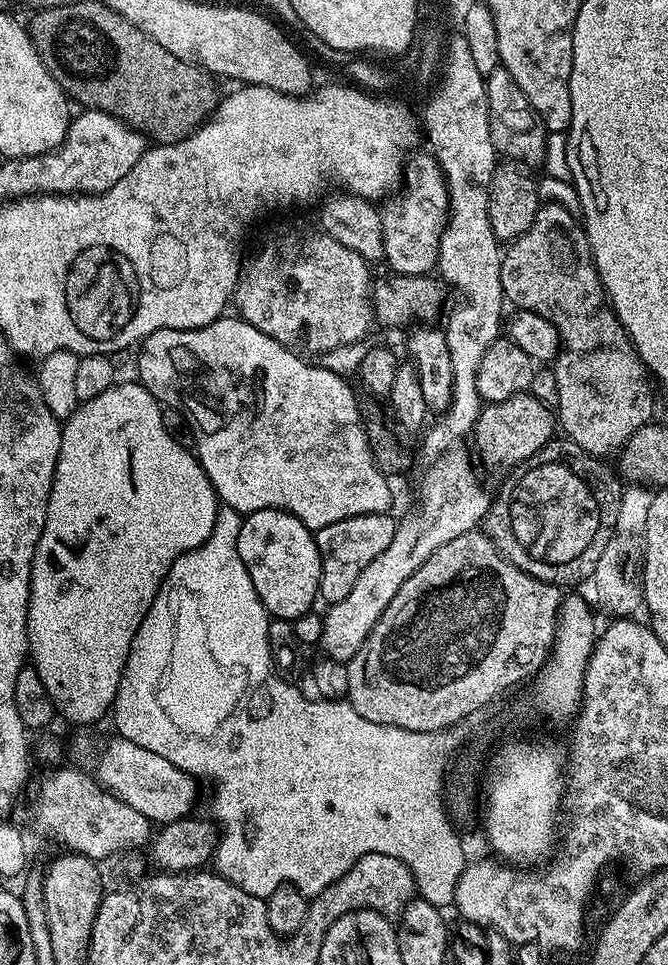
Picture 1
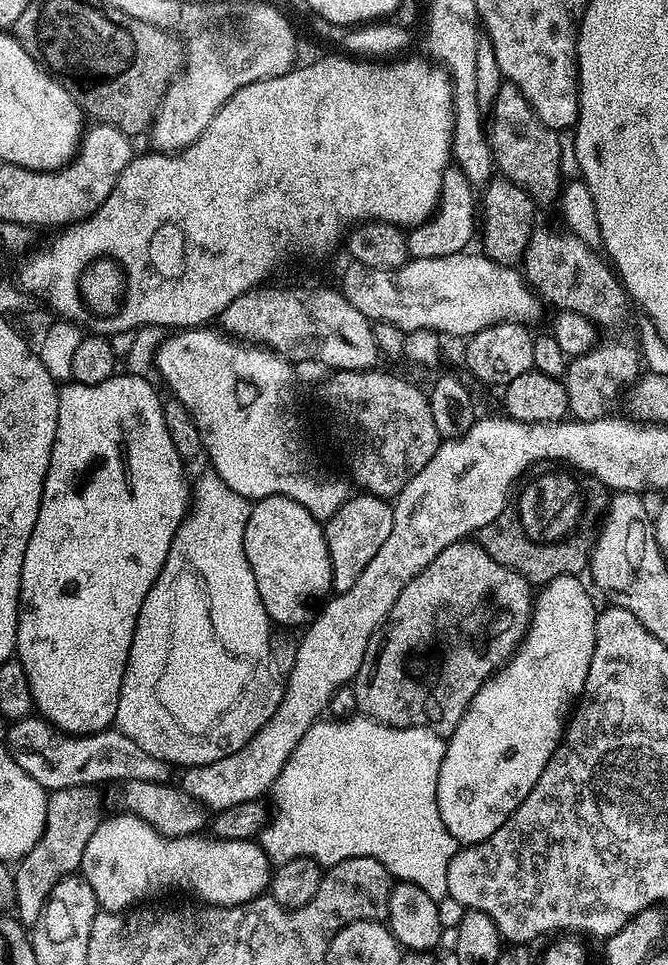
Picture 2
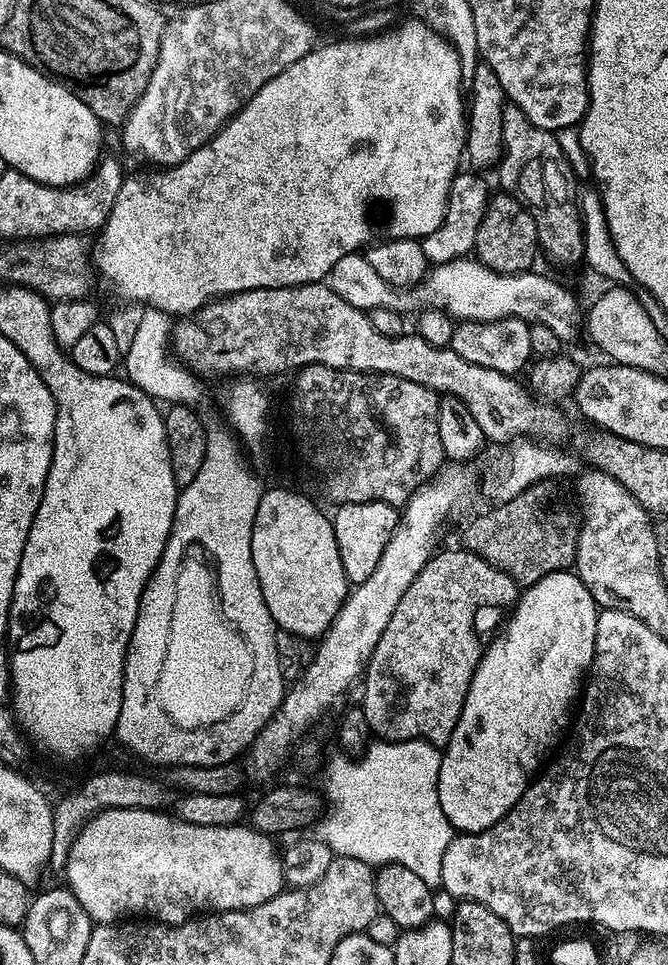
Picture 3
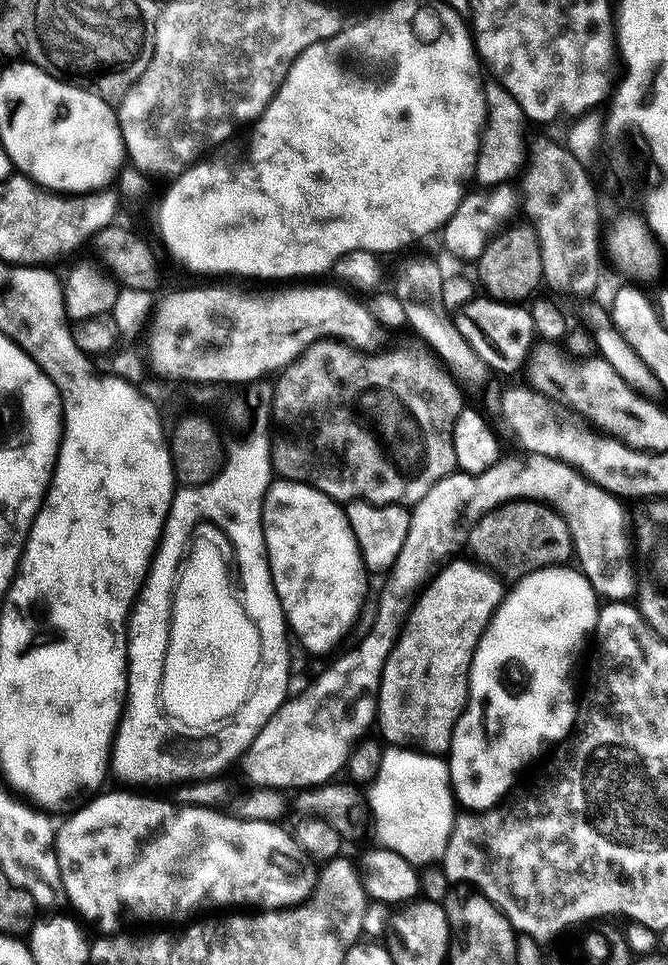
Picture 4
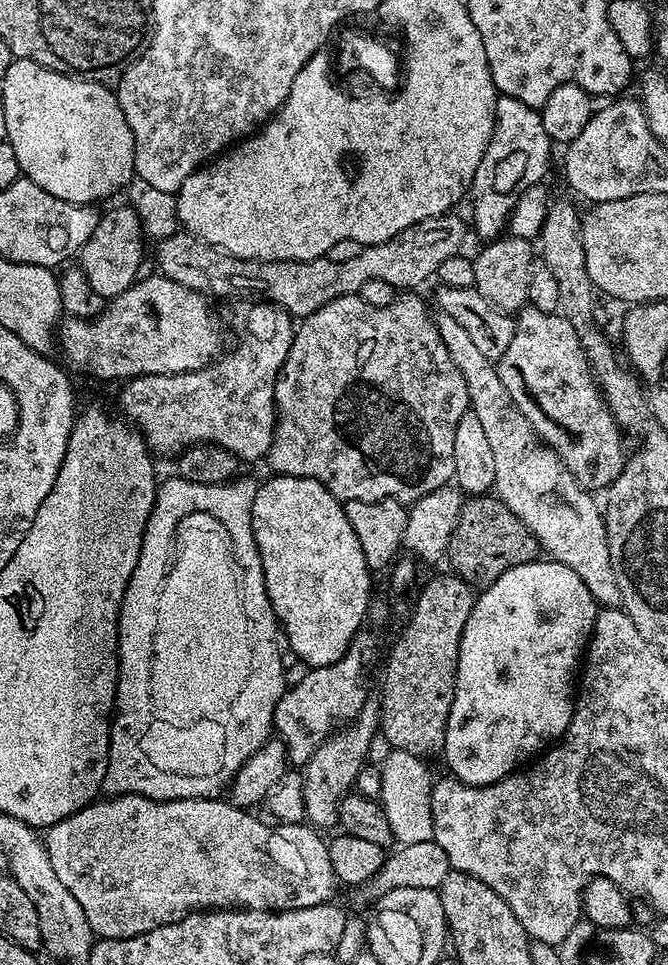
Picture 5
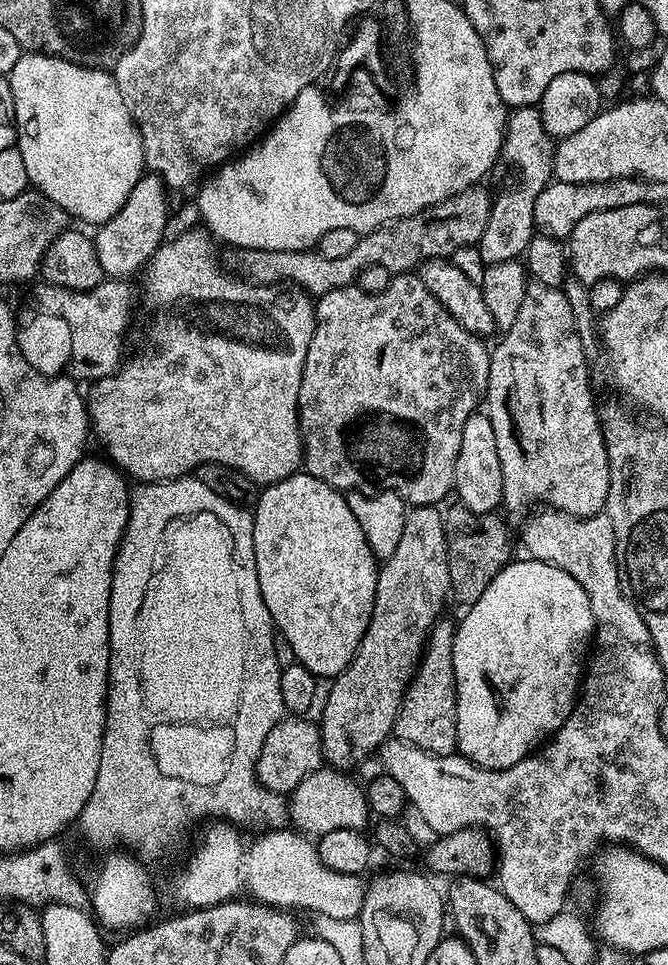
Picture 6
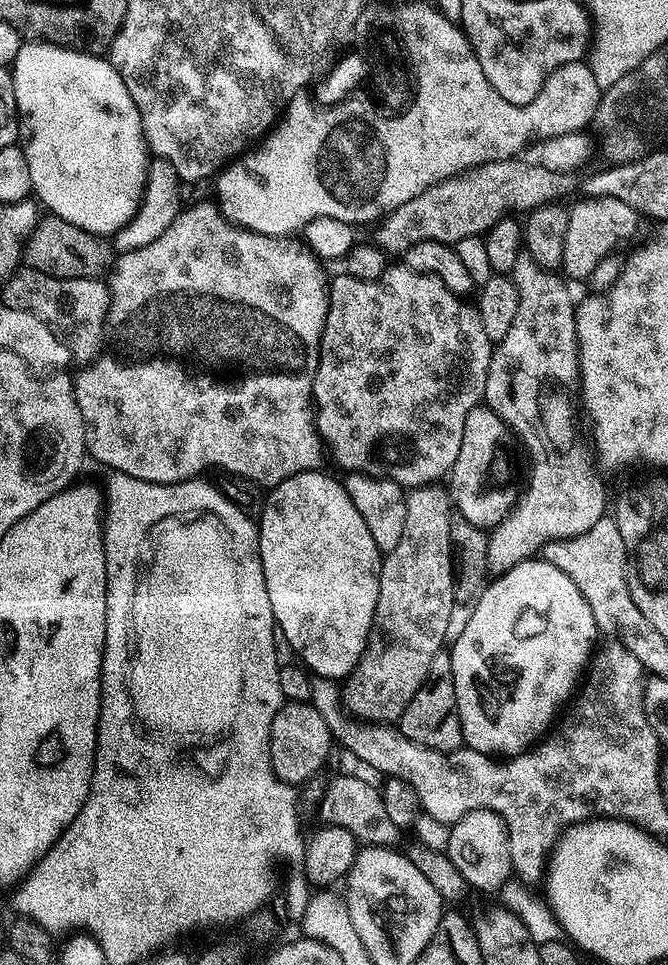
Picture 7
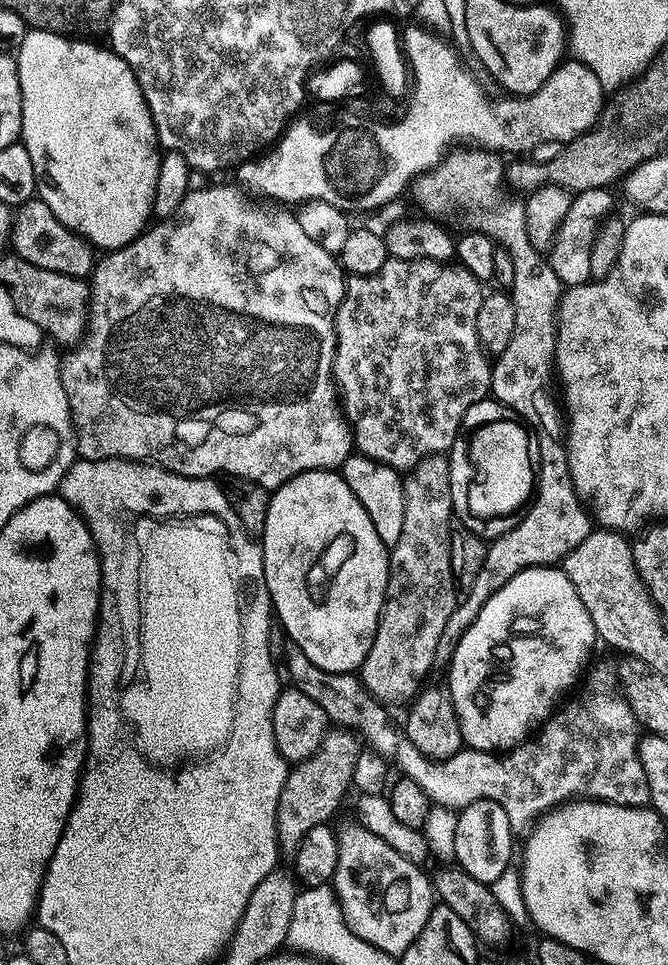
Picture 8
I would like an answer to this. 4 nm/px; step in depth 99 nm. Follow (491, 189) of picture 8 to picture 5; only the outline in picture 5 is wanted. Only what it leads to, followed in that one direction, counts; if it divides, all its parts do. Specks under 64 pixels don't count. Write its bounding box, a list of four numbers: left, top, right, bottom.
[496,306,626,490]

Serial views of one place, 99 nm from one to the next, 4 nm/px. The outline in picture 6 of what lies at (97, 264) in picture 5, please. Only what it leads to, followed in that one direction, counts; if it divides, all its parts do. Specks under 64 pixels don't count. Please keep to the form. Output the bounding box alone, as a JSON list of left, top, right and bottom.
[95,173,170,279]

